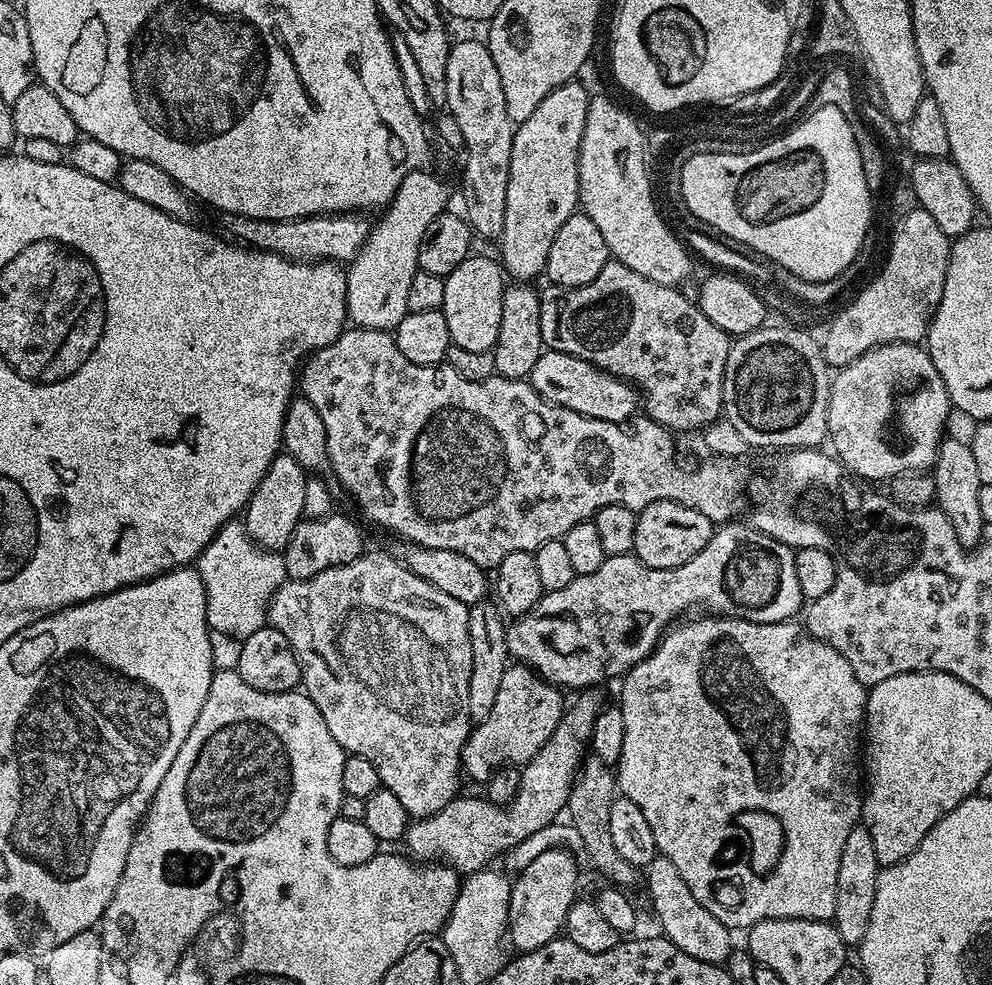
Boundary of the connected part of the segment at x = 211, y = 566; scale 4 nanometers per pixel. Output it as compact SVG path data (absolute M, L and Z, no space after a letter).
M236 518L218 530L215 538L202 550L194 567L204 583L209 629L217 637L233 636L236 642L244 641L254 634L254 630L268 624L268 604L288 579L283 555L259 548Z

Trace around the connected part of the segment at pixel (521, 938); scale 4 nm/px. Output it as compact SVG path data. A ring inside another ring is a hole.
M548 848L540 852L520 872L520 877L512 880L510 894L510 910L508 911L507 941L516 947L517 953L538 950L546 946L546 942L557 939L561 935L568 912L578 899L576 887L580 884L580 872L576 869L576 860L564 848Z

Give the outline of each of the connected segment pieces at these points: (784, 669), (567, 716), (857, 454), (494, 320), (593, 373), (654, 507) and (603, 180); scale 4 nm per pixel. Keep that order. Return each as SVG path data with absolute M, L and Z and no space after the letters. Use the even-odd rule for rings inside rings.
M701 616L704 616L701 620L685 619L665 632L655 650L622 677L624 685L618 703L626 734L622 738L622 758L614 768L619 795L630 798L642 810L654 833L657 853L674 862L694 898L729 930L747 930L770 918L831 921L838 906L838 862L842 862L842 845L850 830L862 820L862 733L866 728L868 688L858 682L854 670L850 670L850 662L834 646L814 638L795 619L759 624L739 620L737 616Z
M599 687L583 689L574 704L565 709L561 722L556 726L553 735L548 738L546 744L538 750L537 754L521 769L518 794L505 806L497 807L485 797L468 796L452 800L438 814L416 818L409 823L404 831L403 847L406 846L407 855L417 862L439 862L447 864L449 868L455 868L462 874L483 871L494 858L504 850L508 850L542 831L559 813L567 807L569 792L572 789L572 781L582 763L586 752L587 742L592 737L593 724L597 720L605 700Z
M919 343L914 344L883 344L874 350L870 350L866 354L862 354L854 362L850 362L844 368L839 369L832 376L832 393L830 394L830 402L828 403L828 440L832 444L831 451L835 453L841 464L862 480L869 482L887 482L893 476L902 474L903 472L922 472L931 469L936 462L938 454L938 446L940 441L945 439L946 431L944 427L948 424L948 415L953 415L952 399L948 396L946 390L946 382L942 382L942 374L938 374L938 366L934 366L934 362L930 358L930 354Z
M469 255L467 260L444 277L446 298L442 311L446 326L450 326L452 343L462 346L462 350L491 350L496 347L498 326L502 322L502 294L506 276L495 259L492 261L488 256L476 255Z
M546 350L540 355L538 362L534 362L530 383L546 402L574 410L586 418L598 418L602 422L625 423L637 415L642 404L637 389L627 380L620 380L598 366L565 352Z
M673 500L654 502L639 509L634 530L632 552L643 564L651 568L677 568L682 562L690 562L706 542L710 542L714 525L706 514L696 508L682 506Z
M593 95L588 101L586 130L582 130L578 158L579 207L598 226L602 238L606 238L611 259L620 260L630 270L642 274L642 278L650 278L650 282L679 286L693 275L693 257L683 239L668 229L656 209L644 156L646 134L639 122L614 101Z

